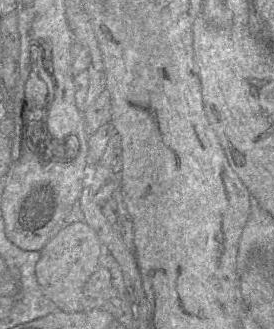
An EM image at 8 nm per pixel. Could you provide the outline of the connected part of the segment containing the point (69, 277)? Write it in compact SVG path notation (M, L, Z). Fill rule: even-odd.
M80 221L66 225L41 251L41 259L36 266L36 278L44 295L60 311L83 312L83 289L100 267L102 247L97 233L87 223Z

